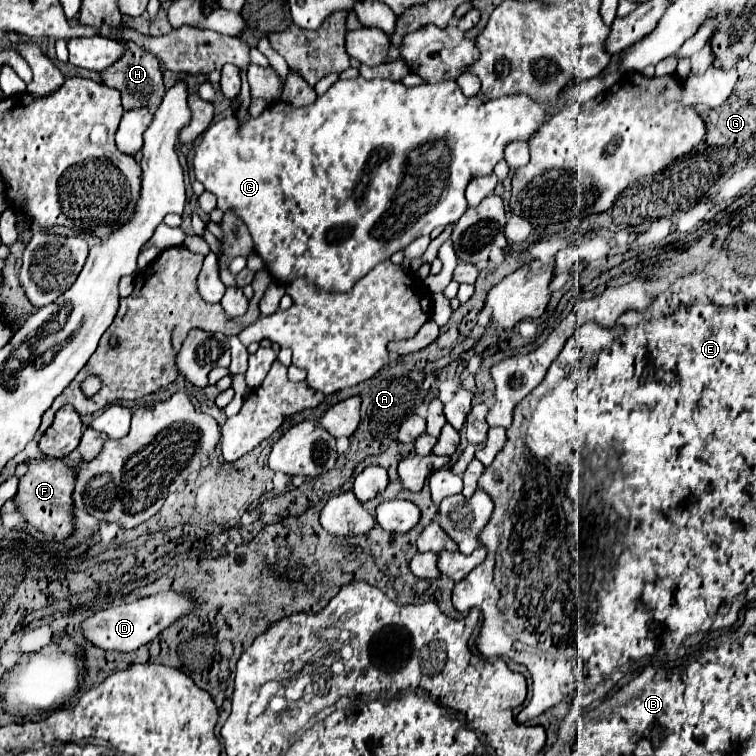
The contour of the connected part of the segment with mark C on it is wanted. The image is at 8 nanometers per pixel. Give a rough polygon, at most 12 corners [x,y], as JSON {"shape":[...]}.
{"shape":[[339,79],[195,177],[283,285],[349,293],[549,103]]}

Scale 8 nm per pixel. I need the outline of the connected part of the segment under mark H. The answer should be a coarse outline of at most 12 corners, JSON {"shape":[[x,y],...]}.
{"shape":[[135,43],[103,83],[125,109],[157,109],[165,95],[157,57]]}

